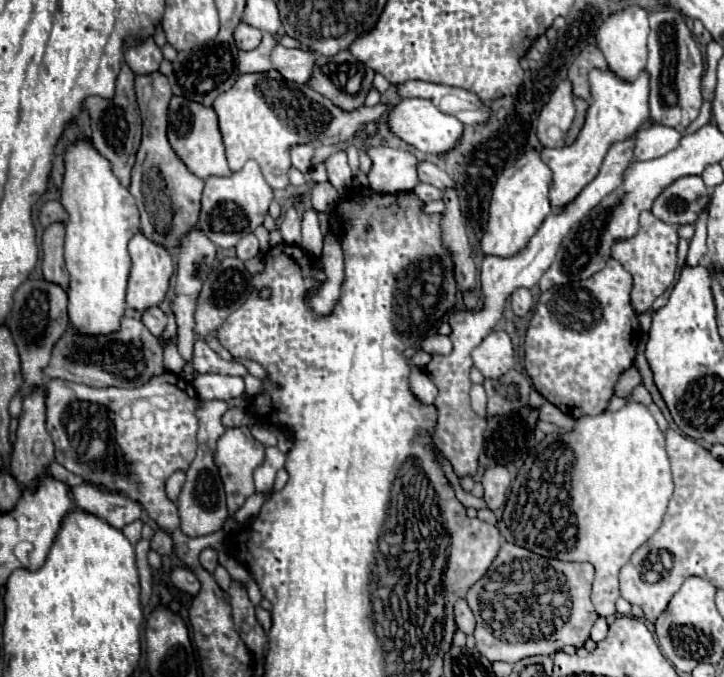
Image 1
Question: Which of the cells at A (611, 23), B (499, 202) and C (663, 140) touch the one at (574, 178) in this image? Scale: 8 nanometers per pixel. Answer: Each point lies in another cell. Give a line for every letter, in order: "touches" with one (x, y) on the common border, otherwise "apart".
A: touches (623, 78)
B: touches (551, 175)
C: touches (639, 129)

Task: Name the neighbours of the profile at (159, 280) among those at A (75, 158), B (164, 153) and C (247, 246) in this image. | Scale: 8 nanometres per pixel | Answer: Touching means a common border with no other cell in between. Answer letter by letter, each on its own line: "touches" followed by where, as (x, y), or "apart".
A: touches (129, 268)
B: touches (153, 240)
C: apart

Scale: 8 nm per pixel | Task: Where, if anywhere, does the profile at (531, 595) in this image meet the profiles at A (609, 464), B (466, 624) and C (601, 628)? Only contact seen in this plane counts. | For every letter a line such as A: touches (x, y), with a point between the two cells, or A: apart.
A: touches (563, 560)
B: touches (472, 614)
C: touches (592, 626)

